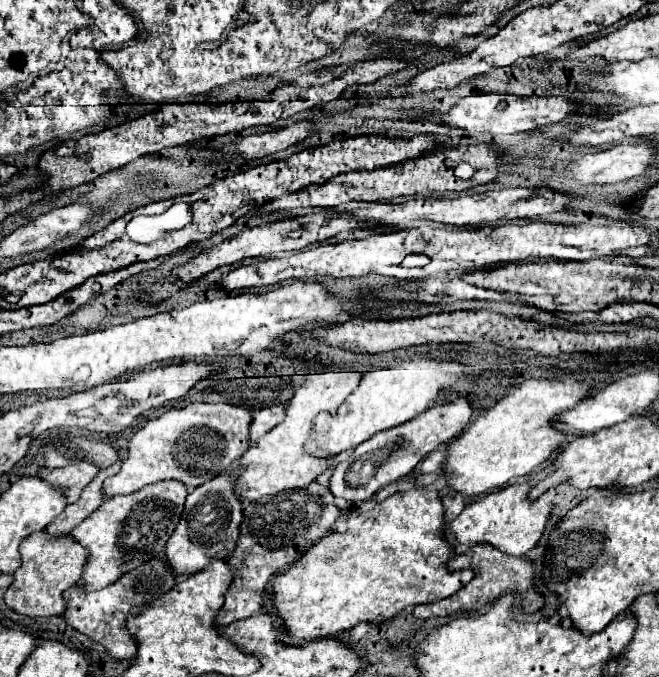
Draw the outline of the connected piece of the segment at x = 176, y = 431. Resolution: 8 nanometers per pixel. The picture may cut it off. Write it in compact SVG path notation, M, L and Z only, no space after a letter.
M196 402L186 408L172 408L134 434L120 472L104 480L104 494L132 494L146 484L170 478L196 488L224 468L230 468L246 452L250 424L252 410L248 406Z

